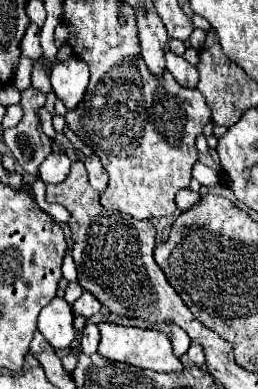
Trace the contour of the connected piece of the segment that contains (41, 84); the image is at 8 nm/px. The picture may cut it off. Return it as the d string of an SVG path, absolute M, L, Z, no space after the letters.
M34 63L34 69L32 69L32 87L48 93L52 87L50 87L50 77L48 73L44 71L44 67L40 63Z

